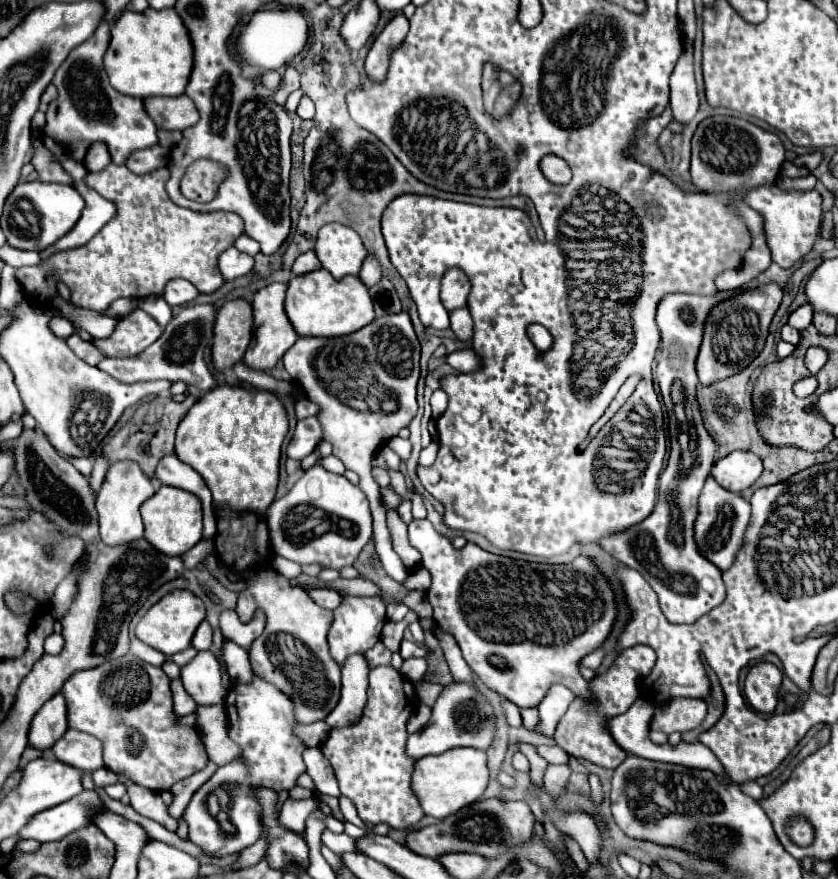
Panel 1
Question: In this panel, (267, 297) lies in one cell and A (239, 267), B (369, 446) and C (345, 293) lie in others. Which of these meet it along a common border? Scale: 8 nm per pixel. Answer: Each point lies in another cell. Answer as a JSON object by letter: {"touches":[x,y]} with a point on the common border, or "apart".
{"A":"apart","B":{"touches":[288,349]},"C":{"touches":[287,314]}}

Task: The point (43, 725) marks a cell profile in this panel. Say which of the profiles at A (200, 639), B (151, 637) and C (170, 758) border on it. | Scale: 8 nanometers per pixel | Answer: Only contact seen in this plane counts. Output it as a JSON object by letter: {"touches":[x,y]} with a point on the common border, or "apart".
{"A":"apart","B":"apart","C":{"touches":[66,707]}}

